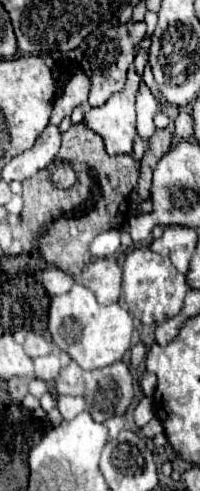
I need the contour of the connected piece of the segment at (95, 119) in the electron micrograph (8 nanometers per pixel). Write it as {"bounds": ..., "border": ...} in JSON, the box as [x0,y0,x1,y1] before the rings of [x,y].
{"bounds":[85,68,141,156],"border":[[[131,68],[127,84],[121,92],[111,96],[107,104],[89,108],[85,114],[87,126],[95,130],[111,156],[133,154],[135,142],[135,98],[141,88],[141,76]]]}

